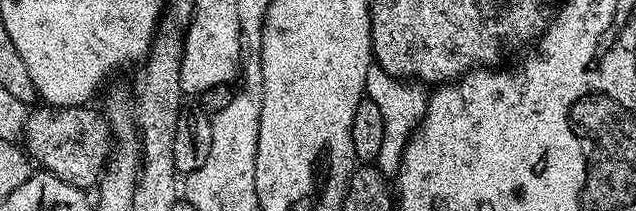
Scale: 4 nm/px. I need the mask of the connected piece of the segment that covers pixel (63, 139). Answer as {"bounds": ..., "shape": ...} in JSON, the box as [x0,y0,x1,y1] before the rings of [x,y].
{"bounds":[23,107,111,190],"shape":[[[93,107],[40,108],[34,113],[32,110],[25,122],[23,141],[27,146],[28,156],[44,172],[54,173],[76,189],[92,190],[92,185],[94,188],[100,182],[101,174],[111,156],[111,130],[106,114],[96,113]]]}

